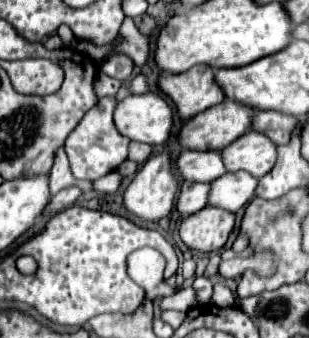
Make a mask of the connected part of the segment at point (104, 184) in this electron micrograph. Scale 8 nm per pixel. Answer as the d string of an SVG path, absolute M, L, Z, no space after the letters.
M110 172L104 178L100 178L100 180L94 182L94 190L112 194L112 192L116 192L120 188L120 184L122 184L122 176L118 172Z

